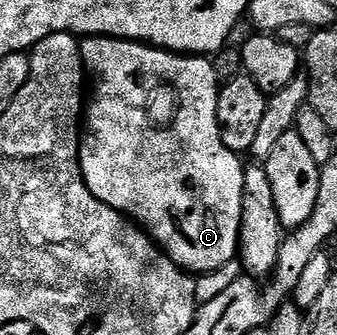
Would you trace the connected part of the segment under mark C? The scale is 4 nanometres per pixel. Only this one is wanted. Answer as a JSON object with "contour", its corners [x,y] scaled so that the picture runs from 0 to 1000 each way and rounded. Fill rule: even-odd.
{"contour":[[[356,110],[249,113],[240,122],[240,173],[252,191],[252,215],[270,233],[270,287],[261,293],[258,322],[246,337],[240,403],[240,519],[270,582],[282,582],[282,594],[318,606],[318,618],[368,636],[386,660],[427,684],[451,707],[469,743],[564,821],[623,815],[662,797],[662,785],[694,776],[706,764],[727,493],[718,472],[680,448],[656,412],[650,355],[644,352],[650,245],[629,179],[608,164],[507,158],[499,146],[469,146],[412,122],[365,122]]]}

